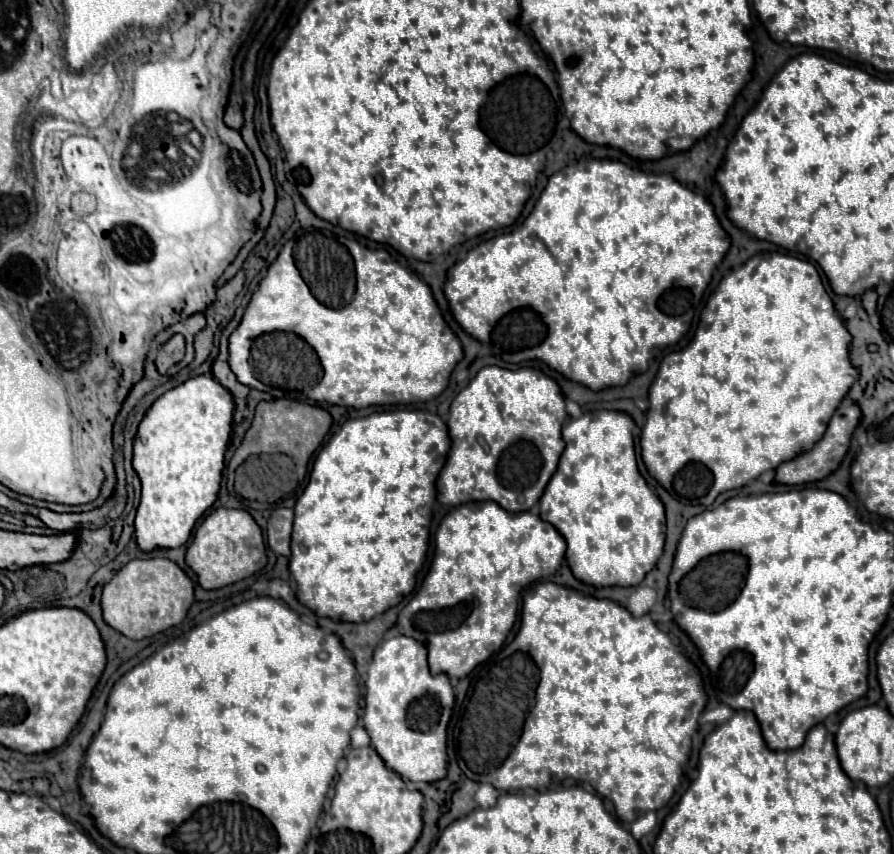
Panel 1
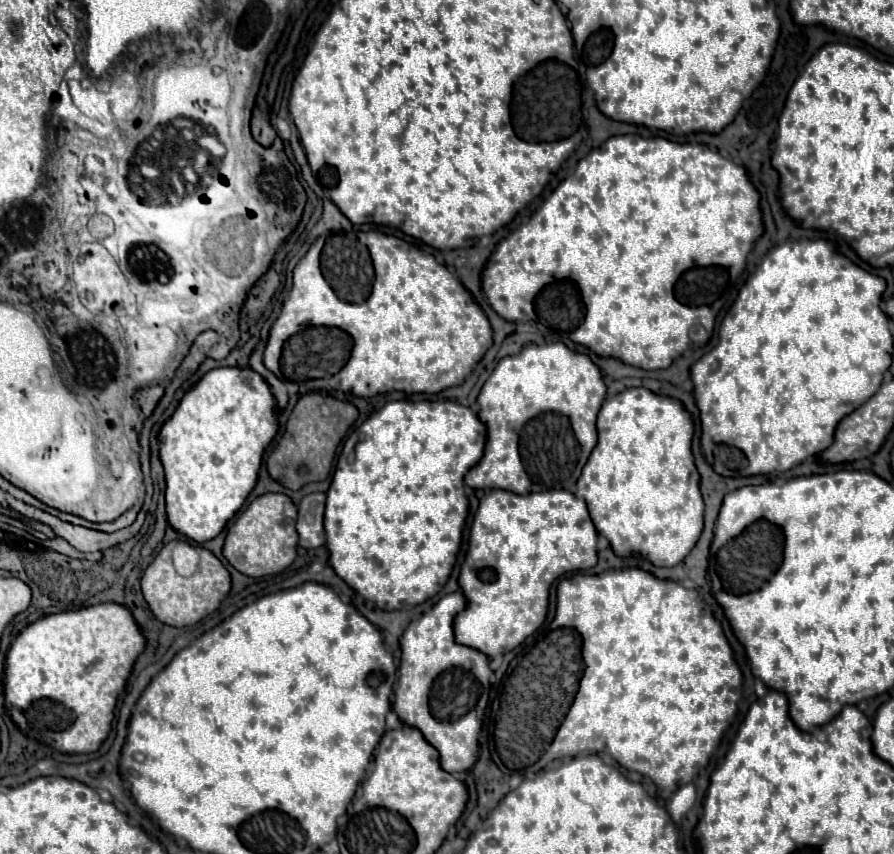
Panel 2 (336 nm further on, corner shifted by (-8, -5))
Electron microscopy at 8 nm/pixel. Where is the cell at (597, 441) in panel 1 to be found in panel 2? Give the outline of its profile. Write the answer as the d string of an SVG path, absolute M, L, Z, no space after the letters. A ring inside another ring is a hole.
M630 387L602 405L598 413L598 445L582 469L576 495L586 501L598 533L610 541L620 557L640 553L656 567L674 567L700 539L704 529L704 501L692 455L692 437L694 423L684 403L656 395L646 387Z

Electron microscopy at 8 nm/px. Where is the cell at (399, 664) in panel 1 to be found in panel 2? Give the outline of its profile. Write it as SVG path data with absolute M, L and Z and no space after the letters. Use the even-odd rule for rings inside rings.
M462 591L444 595L430 613L412 621L402 639L402 663L394 711L398 717L420 729L430 745L440 751L442 769L458 773L470 769L478 759L478 735L490 693L490 659L454 641L454 617L466 609Z

